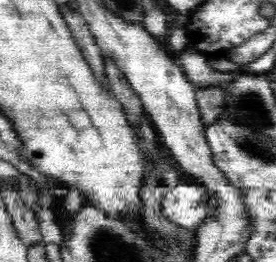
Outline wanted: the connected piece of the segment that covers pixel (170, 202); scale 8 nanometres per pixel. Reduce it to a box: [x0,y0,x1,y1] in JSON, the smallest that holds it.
[162,181,208,232]

